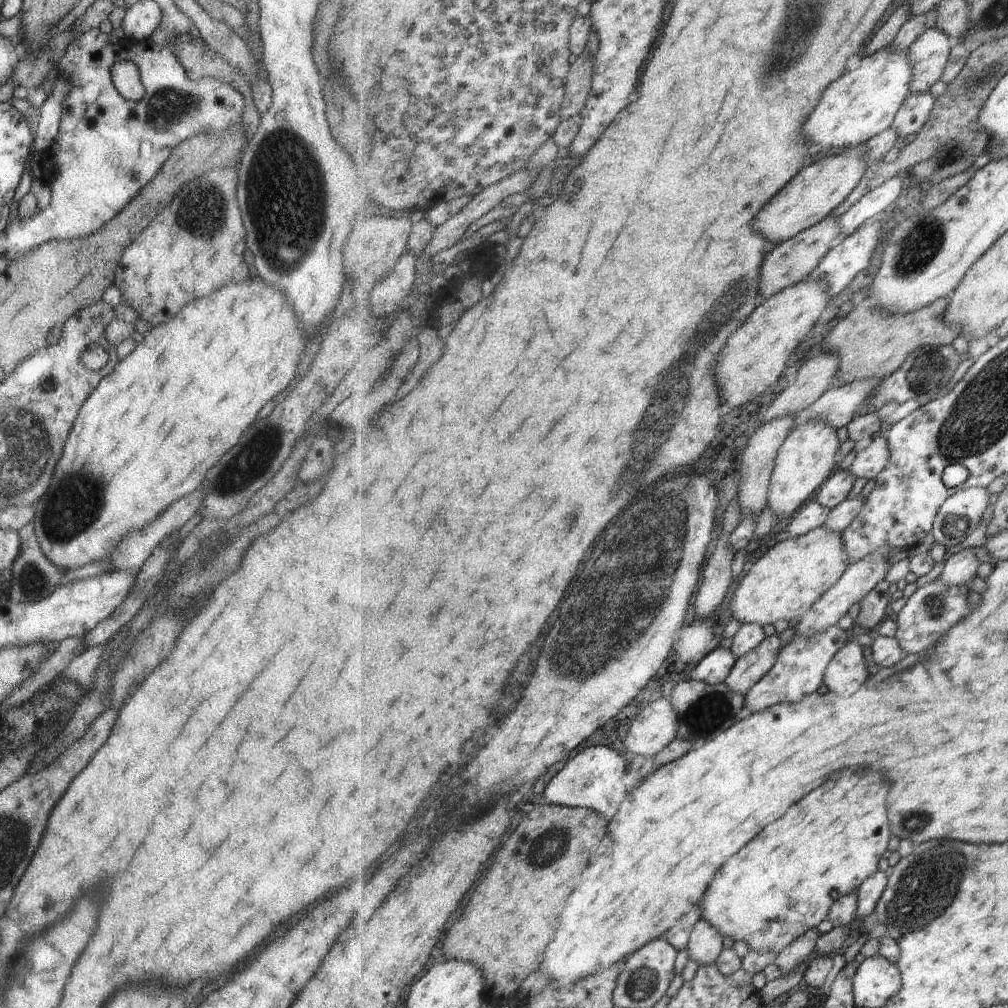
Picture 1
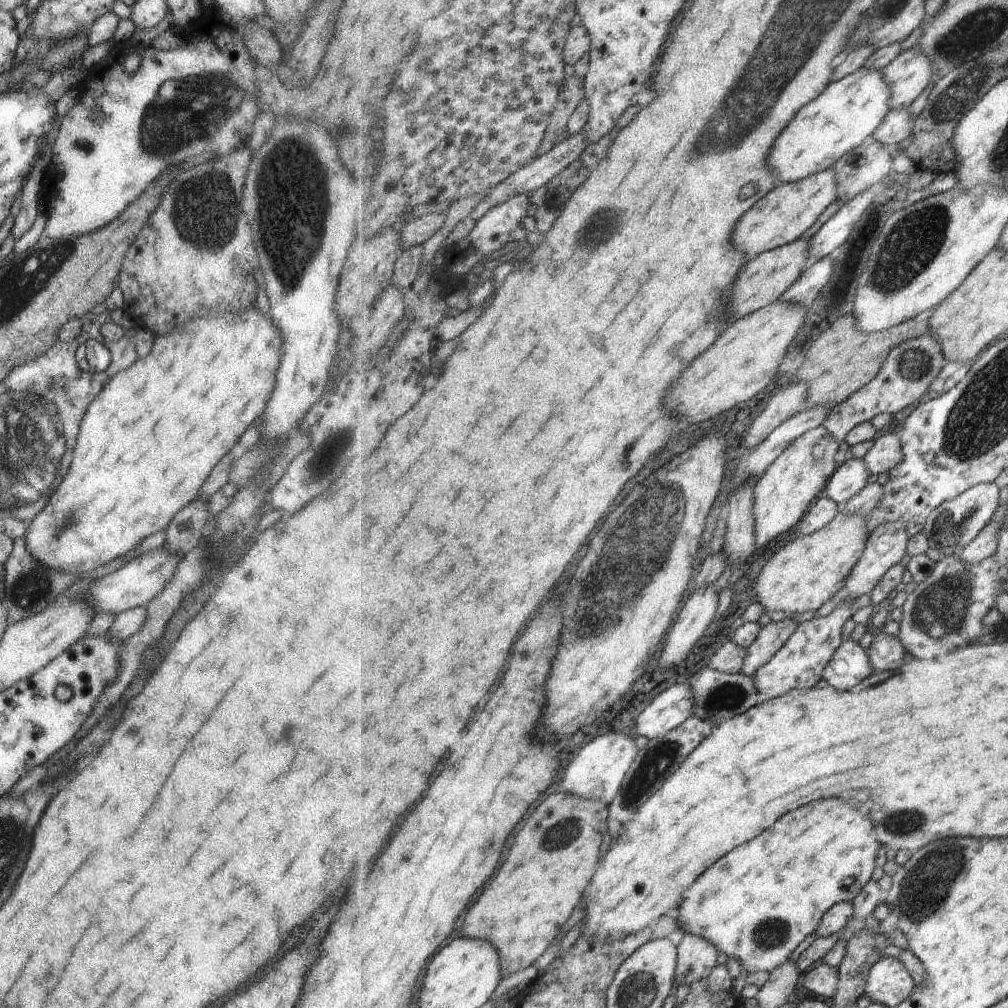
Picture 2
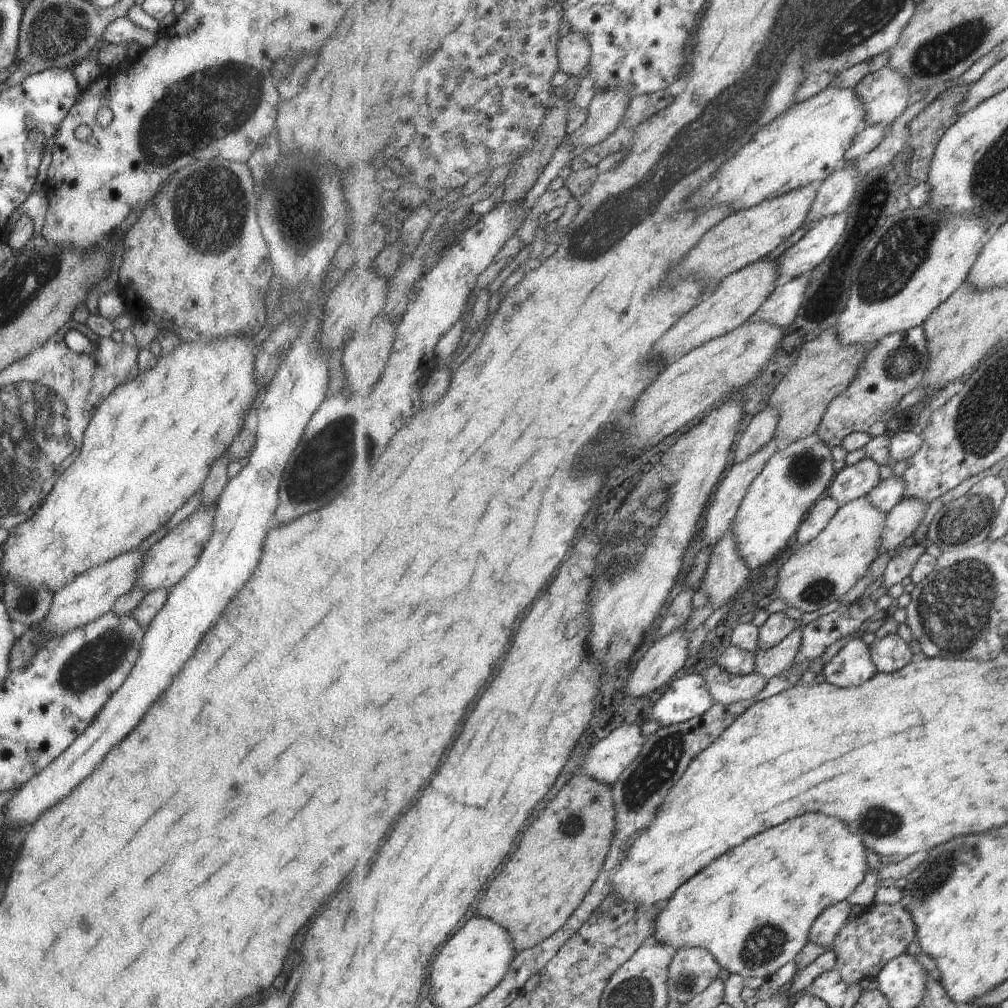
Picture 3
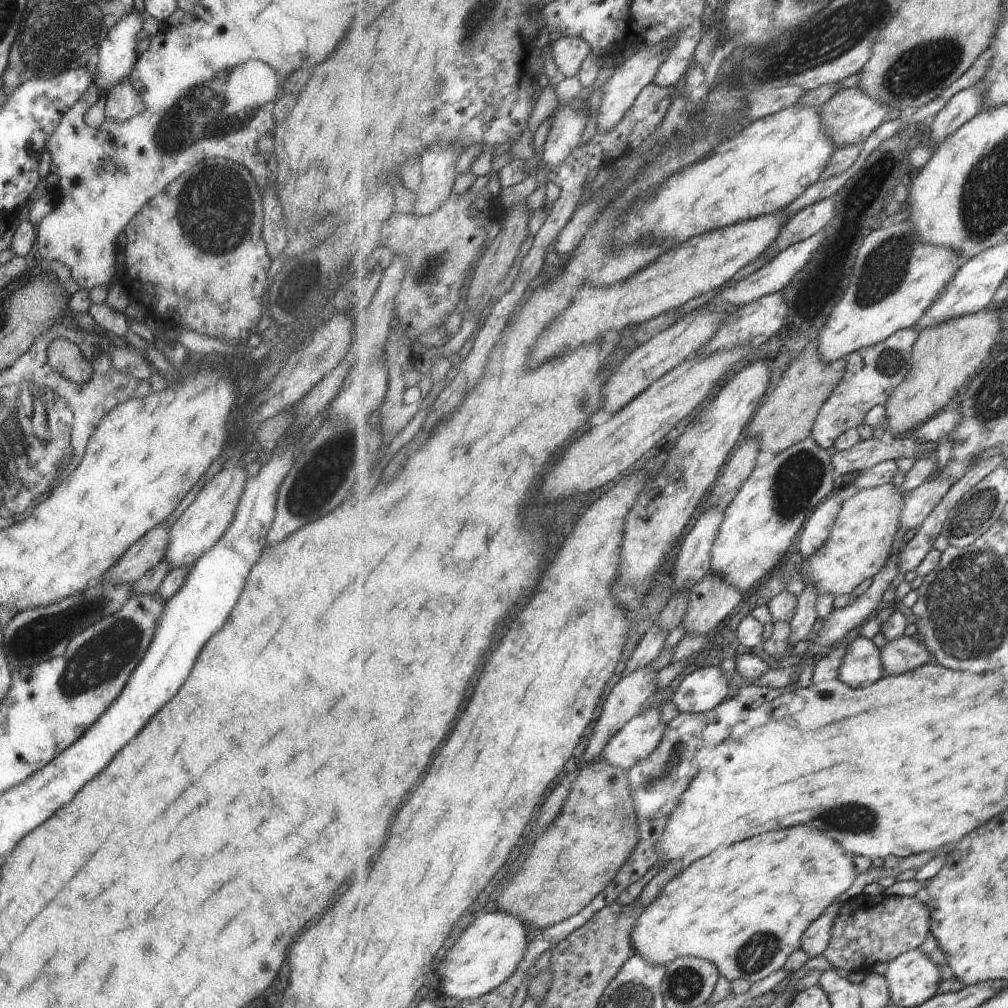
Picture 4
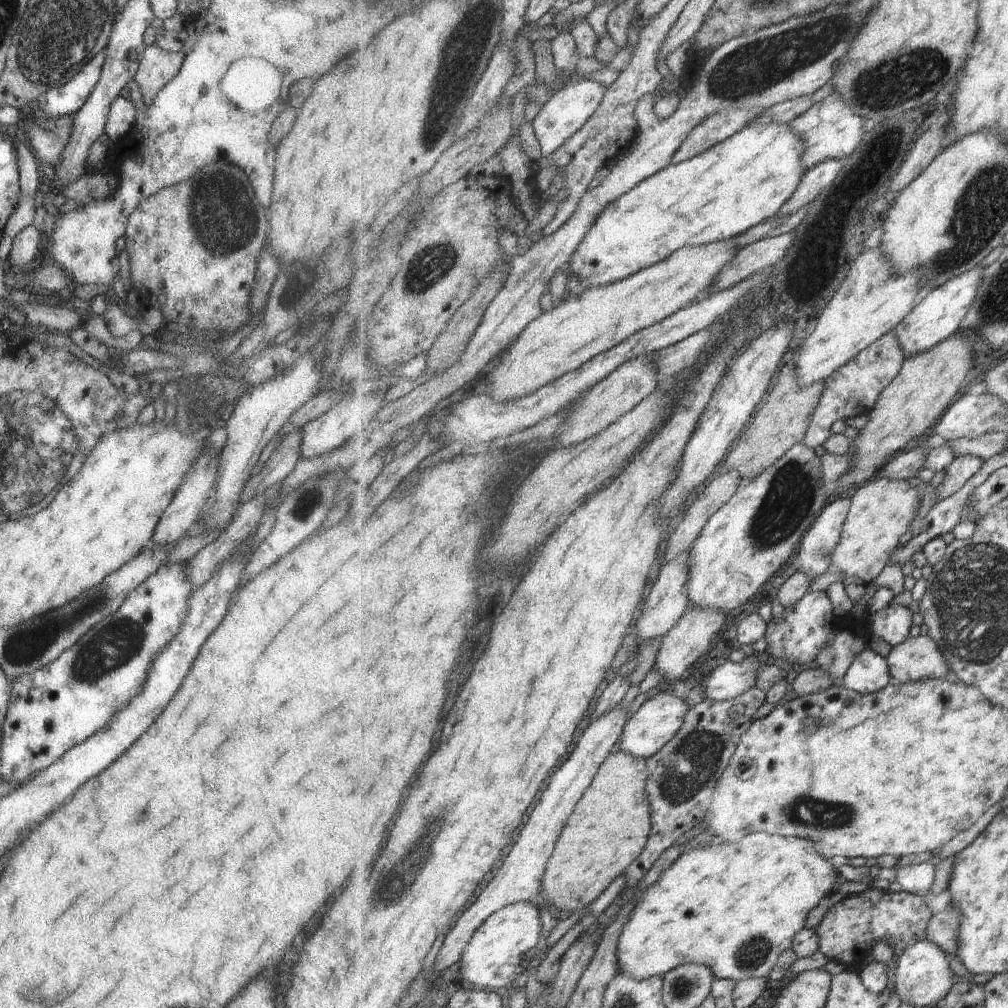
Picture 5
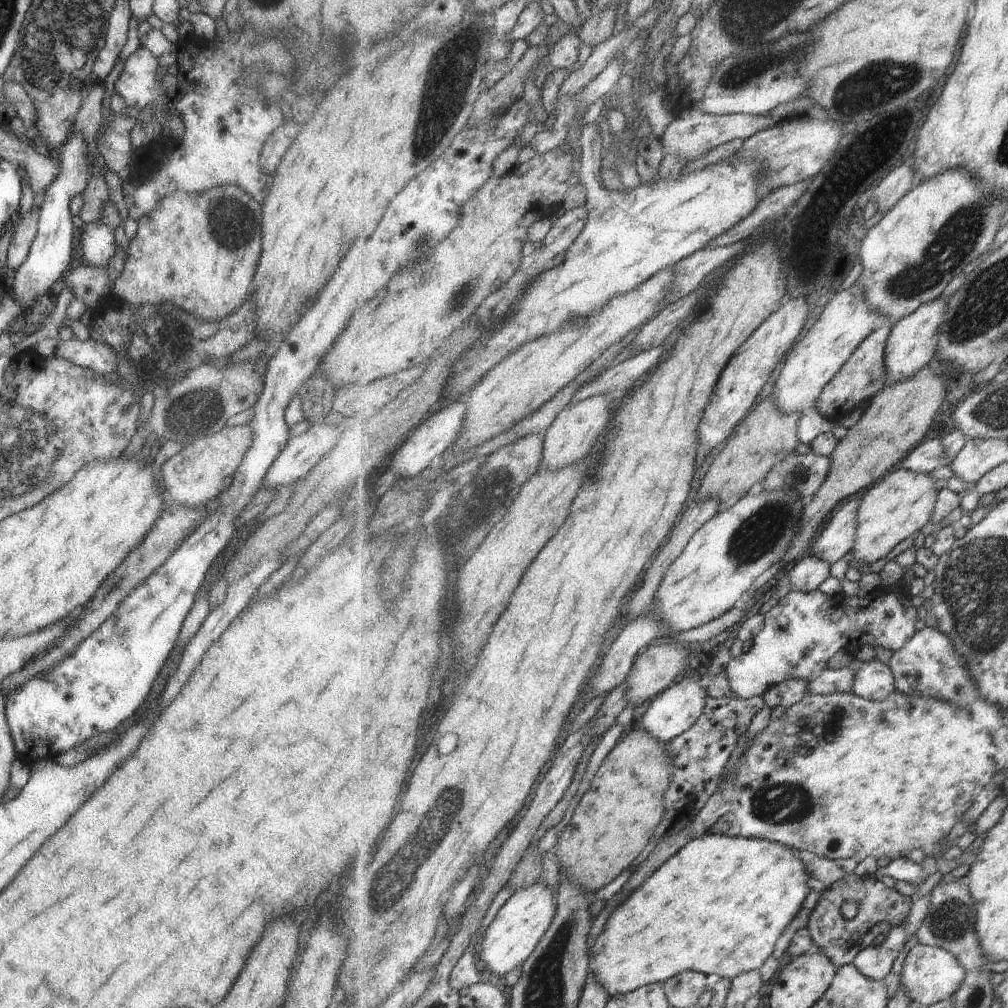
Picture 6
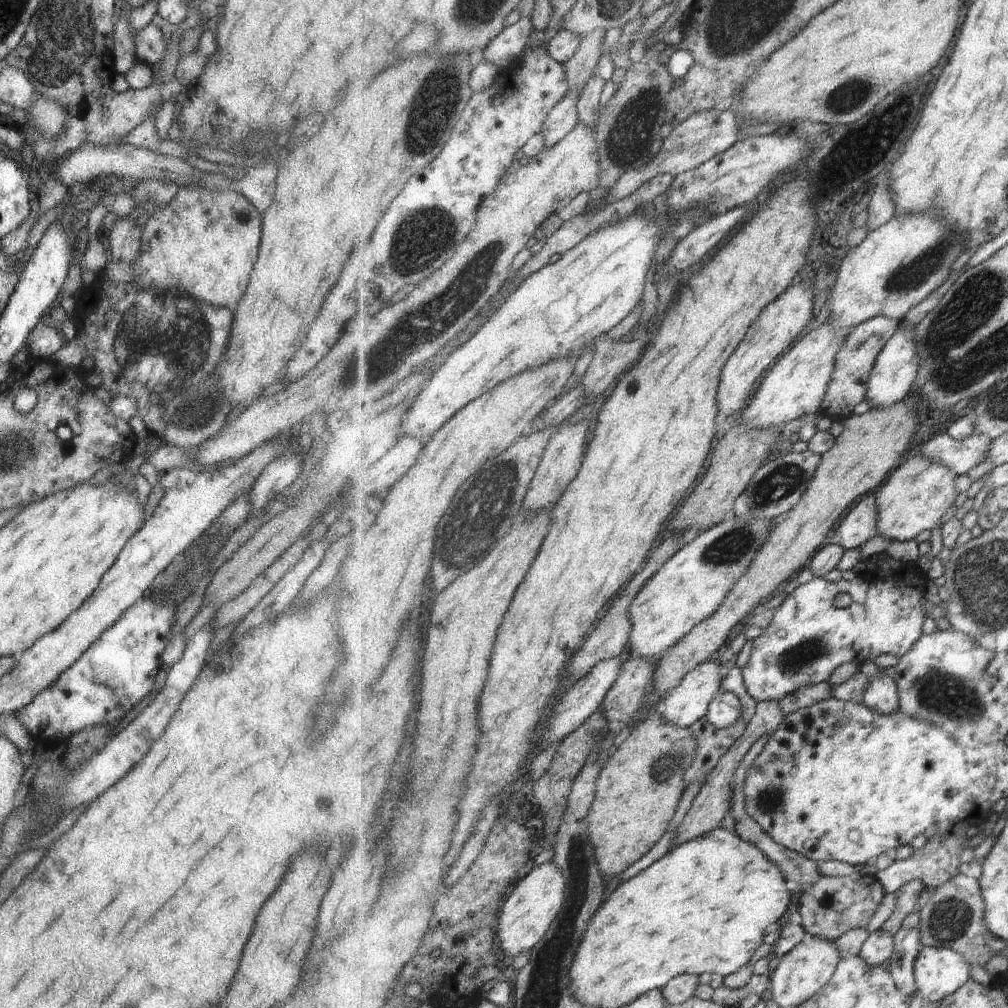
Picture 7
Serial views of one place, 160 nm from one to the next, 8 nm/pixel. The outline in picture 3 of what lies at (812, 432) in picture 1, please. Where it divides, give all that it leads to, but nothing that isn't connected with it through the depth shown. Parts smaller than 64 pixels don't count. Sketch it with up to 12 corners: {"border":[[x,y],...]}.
{"border":[[819,433],[779,448],[732,524],[751,572],[791,544],[836,475]]}

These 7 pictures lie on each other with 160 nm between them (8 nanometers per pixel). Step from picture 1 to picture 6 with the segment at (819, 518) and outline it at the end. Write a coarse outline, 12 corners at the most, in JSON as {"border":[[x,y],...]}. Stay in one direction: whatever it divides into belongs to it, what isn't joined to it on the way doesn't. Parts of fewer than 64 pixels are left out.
{"border":[[860,497],[829,516],[808,554],[833,564],[857,540]]}

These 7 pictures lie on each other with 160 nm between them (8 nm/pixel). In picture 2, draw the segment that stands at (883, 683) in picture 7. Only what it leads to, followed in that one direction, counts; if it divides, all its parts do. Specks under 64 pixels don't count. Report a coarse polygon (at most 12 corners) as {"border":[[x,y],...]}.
{"border":[[845,641],[824,672],[848,691],[875,672],[866,648]]}

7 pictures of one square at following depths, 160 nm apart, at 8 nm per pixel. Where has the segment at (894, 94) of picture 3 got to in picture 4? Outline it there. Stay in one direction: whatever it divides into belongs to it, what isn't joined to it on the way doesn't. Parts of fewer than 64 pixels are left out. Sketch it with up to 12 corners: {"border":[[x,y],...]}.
{"border":[[859,87],[819,108],[837,148],[860,146],[890,107]]}

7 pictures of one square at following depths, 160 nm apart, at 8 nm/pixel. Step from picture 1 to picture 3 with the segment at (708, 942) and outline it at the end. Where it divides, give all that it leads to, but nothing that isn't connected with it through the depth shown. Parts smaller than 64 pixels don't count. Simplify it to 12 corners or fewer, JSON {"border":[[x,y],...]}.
{"border":[[681,949],[670,966],[670,998],[685,1006],[718,979],[708,950]]}

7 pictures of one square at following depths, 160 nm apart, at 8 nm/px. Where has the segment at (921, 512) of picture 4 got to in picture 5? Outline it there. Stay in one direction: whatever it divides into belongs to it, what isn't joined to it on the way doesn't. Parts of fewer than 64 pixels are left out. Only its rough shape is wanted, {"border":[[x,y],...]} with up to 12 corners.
{"border":[[959,455],[936,487],[936,502],[959,492],[986,463]]}

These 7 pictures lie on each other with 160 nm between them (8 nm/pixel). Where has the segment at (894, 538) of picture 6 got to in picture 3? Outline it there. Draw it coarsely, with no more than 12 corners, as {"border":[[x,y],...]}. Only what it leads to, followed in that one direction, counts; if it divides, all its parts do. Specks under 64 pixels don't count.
{"border":[[869,497],[784,562],[779,598],[840,600],[880,555],[888,514]]}

